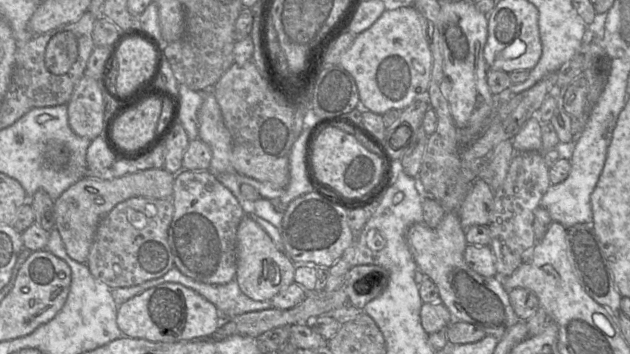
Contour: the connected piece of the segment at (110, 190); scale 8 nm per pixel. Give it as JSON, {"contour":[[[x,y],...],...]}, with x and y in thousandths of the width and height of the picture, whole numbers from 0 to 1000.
{"contour":[[[252,475],[179,506],[132,500],[117,517],[84,573],[86,644],[94,655],[108,723],[137,746],[157,630],[184,579],[213,556],[273,562],[276,503],[276,492]]]}

